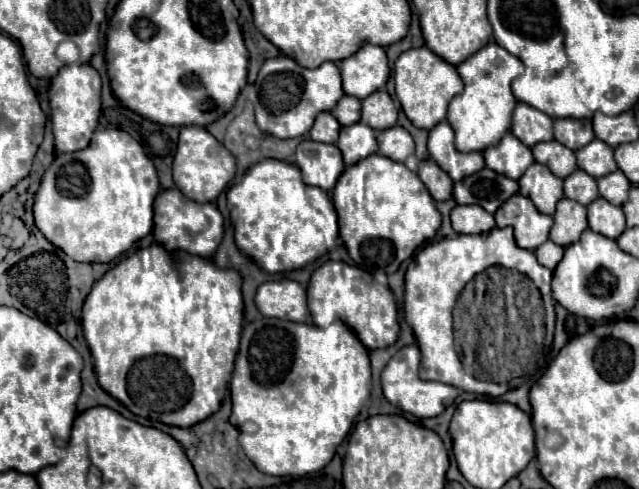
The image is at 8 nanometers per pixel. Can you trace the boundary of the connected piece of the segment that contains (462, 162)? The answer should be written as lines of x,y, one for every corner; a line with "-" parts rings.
441,121
429,131
427,143
431,159
453,179
461,181
471,173
477,173
485,167
481,153
461,153
453,145
453,129
447,121

